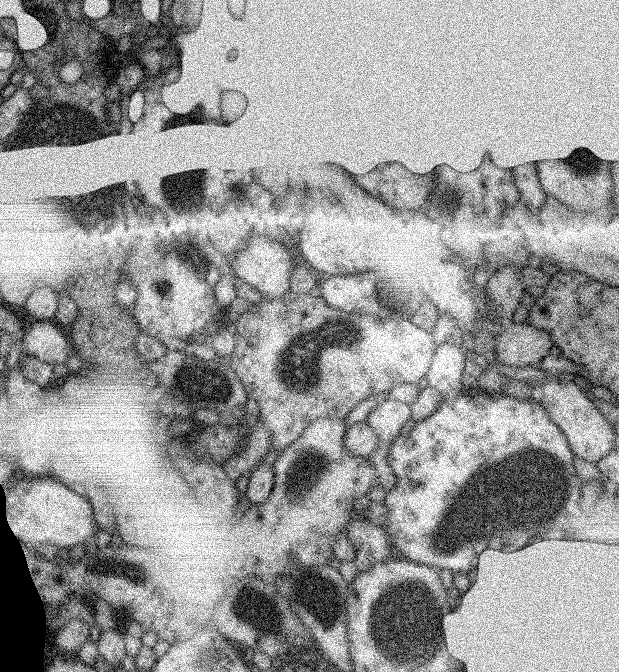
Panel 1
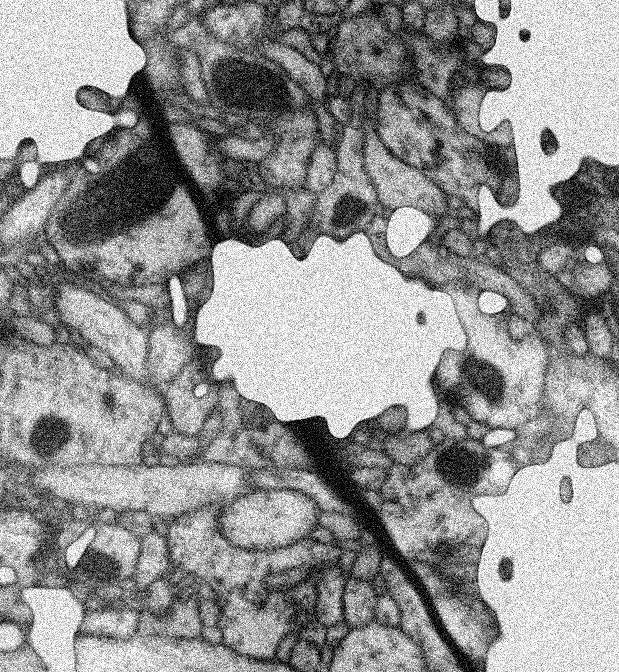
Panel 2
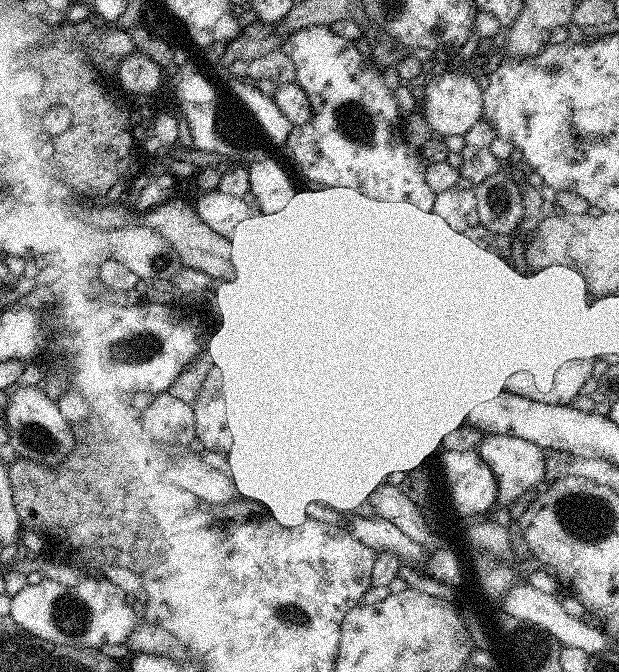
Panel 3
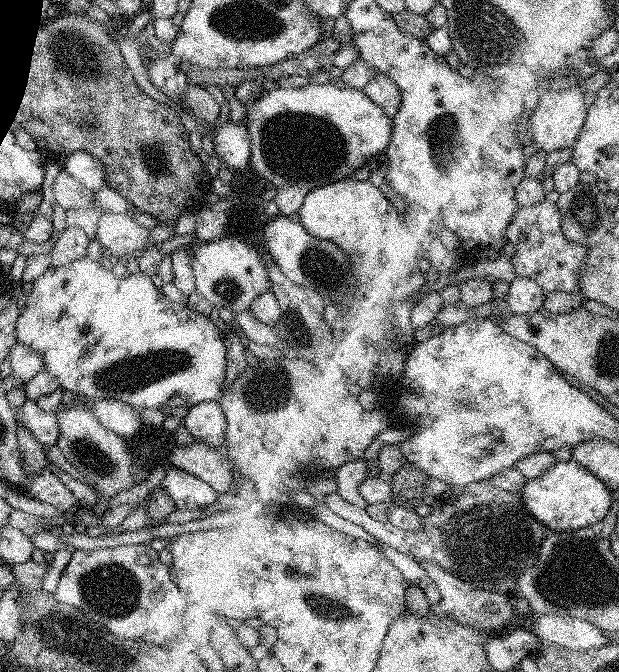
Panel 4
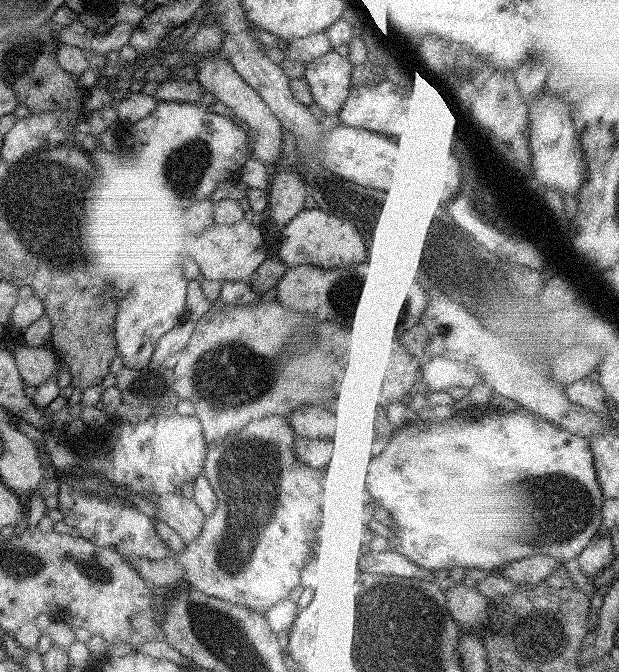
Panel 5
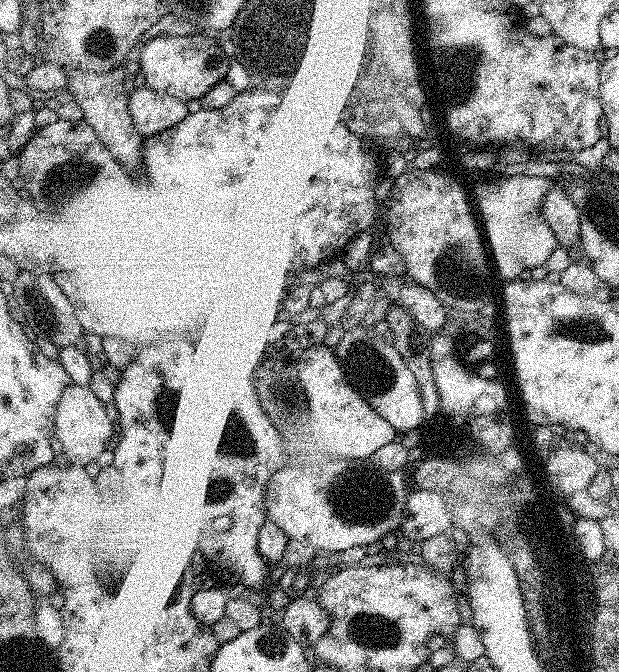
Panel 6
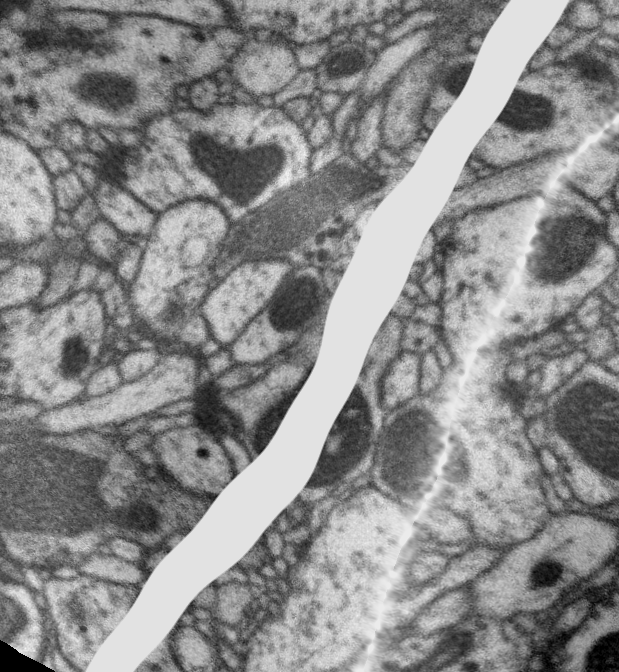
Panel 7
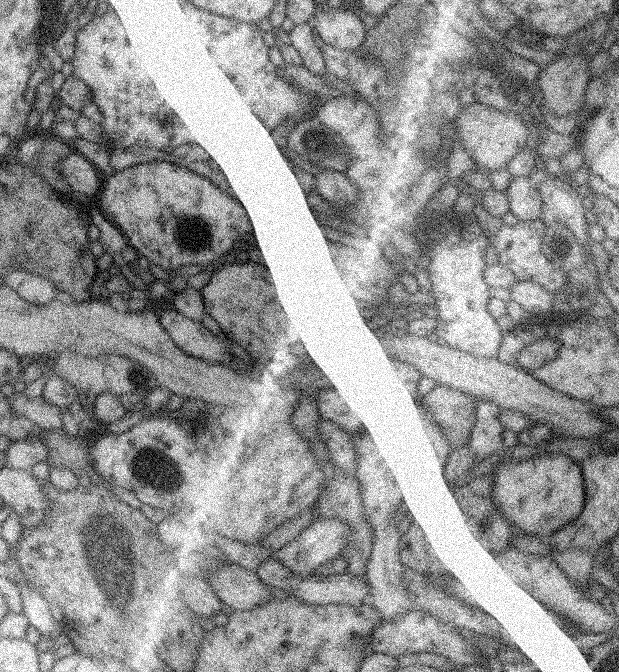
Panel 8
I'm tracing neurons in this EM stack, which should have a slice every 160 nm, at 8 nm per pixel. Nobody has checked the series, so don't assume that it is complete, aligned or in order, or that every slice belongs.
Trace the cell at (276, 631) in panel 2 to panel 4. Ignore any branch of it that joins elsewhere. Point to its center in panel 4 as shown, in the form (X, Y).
(449, 154)

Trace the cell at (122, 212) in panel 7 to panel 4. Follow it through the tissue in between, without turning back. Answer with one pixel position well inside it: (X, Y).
(383, 91)

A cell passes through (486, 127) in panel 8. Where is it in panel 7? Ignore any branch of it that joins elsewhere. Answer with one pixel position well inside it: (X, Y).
(263, 67)

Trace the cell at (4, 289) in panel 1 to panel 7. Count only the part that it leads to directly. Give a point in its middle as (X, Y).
(117, 570)

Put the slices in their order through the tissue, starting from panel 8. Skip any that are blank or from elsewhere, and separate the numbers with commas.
8, 3, 4, 6, 7, 5, 1, 2

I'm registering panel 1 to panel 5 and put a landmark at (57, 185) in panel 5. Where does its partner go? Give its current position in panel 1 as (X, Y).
(60, 137)

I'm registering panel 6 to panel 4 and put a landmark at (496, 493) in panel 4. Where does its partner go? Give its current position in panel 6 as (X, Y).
(250, 87)

